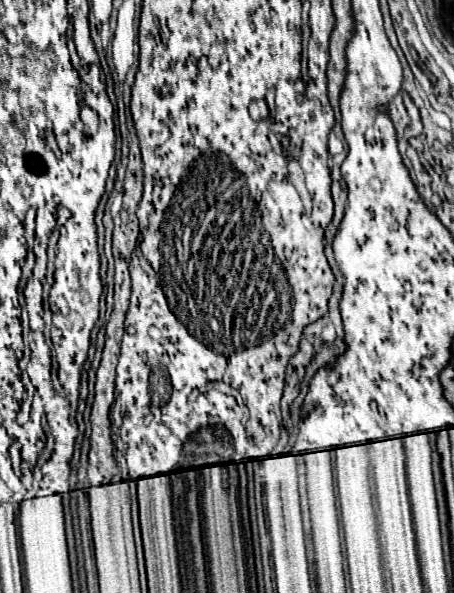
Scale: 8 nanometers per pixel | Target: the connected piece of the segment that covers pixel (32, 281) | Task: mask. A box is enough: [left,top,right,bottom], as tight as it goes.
[23,275,43,316]

